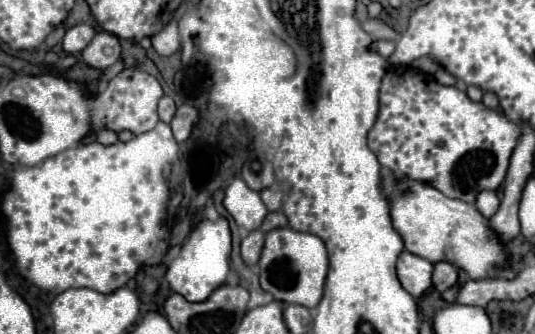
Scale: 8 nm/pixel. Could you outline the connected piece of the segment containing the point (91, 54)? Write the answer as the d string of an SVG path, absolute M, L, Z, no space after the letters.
M97 32L91 44L83 50L83 60L93 68L109 68L119 60L121 44L119 38L107 32Z

